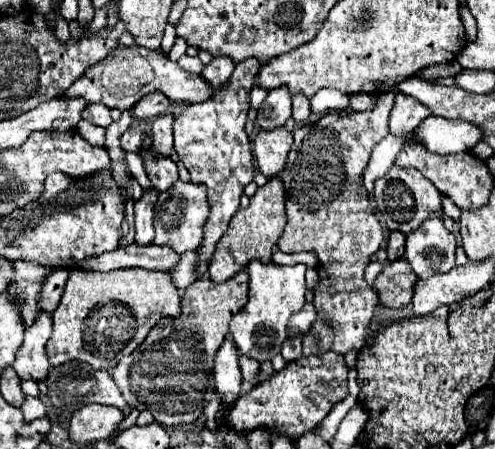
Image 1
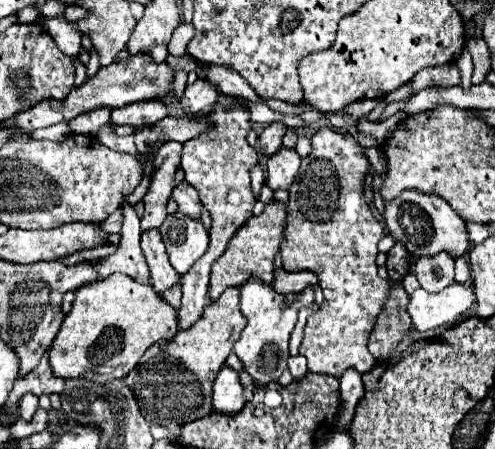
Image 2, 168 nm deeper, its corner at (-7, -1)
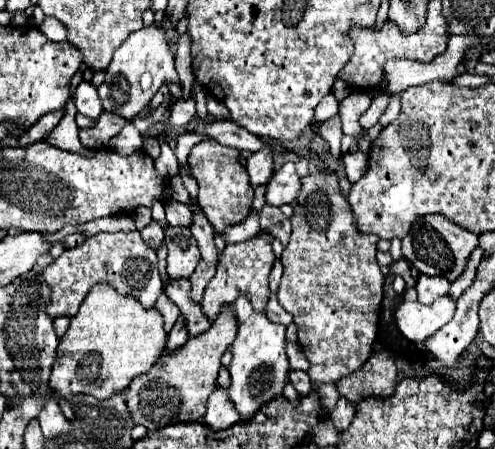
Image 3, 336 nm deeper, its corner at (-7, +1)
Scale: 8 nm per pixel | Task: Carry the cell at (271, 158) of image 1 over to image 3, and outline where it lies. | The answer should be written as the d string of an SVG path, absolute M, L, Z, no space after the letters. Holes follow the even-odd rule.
M286 162L280 170L274 172L266 190L266 204L282 206L290 204L300 192L300 176L292 162Z

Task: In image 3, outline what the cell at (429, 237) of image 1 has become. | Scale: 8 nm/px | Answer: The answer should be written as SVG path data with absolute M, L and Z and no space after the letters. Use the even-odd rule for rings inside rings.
M420 274L418 282L416 282L416 290L418 290L418 300L422 304L432 304L436 298L448 294L450 288L450 280L440 274L440 276L426 276Z

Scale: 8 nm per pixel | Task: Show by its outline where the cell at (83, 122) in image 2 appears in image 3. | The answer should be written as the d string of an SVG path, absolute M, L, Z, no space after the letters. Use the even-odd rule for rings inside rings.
M80 82L74 92L74 100L76 100L76 108L82 116L96 120L102 114L102 102L100 102L98 90L92 82Z

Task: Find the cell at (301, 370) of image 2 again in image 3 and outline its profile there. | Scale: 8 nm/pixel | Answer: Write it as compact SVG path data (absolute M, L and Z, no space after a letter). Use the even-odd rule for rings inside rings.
M290 370L288 378L294 384L294 388L298 390L298 394L306 394L306 392L312 390L312 382L310 382L310 378L304 370Z

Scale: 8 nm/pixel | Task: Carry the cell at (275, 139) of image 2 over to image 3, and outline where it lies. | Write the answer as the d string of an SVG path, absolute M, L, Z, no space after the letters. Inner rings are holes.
M264 146L262 150L254 152L250 158L248 158L248 174L250 174L250 180L252 180L252 186L260 186L260 184L268 184L270 180L270 174L272 174L272 148L270 146Z

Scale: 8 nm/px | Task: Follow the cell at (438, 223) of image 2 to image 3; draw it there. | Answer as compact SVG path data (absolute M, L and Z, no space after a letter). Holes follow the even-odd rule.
M426 214L412 224L410 232L402 238L402 254L422 274L448 274L448 280L456 280L466 266L468 256L478 246L478 236L468 232L460 224L448 220L442 214Z

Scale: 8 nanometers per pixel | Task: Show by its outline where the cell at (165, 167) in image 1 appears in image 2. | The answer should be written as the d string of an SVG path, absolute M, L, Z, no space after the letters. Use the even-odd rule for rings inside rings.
M180 182L180 186L174 188L172 198L176 200L182 214L192 216L194 220L200 220L202 204L200 204L200 198L198 198L198 192L192 186L188 186L188 182Z

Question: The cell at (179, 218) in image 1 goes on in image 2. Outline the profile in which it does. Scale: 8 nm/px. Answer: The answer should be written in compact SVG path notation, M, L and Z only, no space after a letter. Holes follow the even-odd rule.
M168 214L166 222L160 226L160 234L166 244L170 264L178 274L186 274L208 250L208 232L200 220L186 218L182 214Z

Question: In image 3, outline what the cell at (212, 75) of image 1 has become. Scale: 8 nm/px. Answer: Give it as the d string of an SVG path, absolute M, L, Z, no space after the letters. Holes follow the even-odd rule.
M190 96L190 98L180 98L174 108L170 110L170 118L168 118L168 124L174 126L174 128L184 128L192 116L196 114L196 100Z

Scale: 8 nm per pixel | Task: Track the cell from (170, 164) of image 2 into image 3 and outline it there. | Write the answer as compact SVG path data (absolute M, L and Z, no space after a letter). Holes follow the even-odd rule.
M152 220L144 230L142 230L142 238L144 242L152 248L152 250L158 250L162 246L162 240L164 240L164 228L160 222Z

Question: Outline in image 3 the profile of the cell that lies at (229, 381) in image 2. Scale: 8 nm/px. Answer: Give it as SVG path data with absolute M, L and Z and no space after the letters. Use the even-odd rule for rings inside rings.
M216 386L216 390L208 398L208 410L204 416L204 424L212 426L214 430L222 430L222 428L234 426L238 420L240 420L240 414L234 402L228 398L228 390L222 386Z

